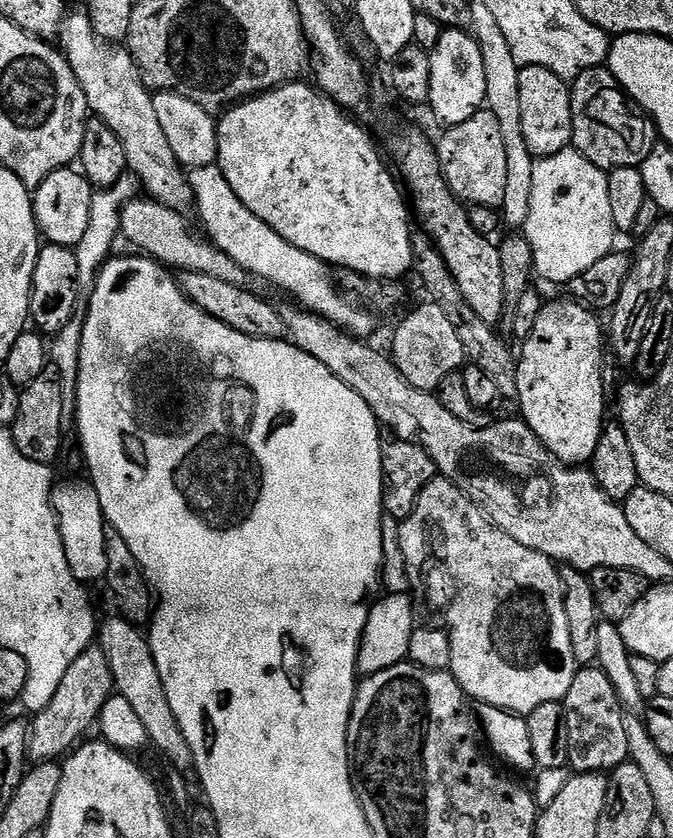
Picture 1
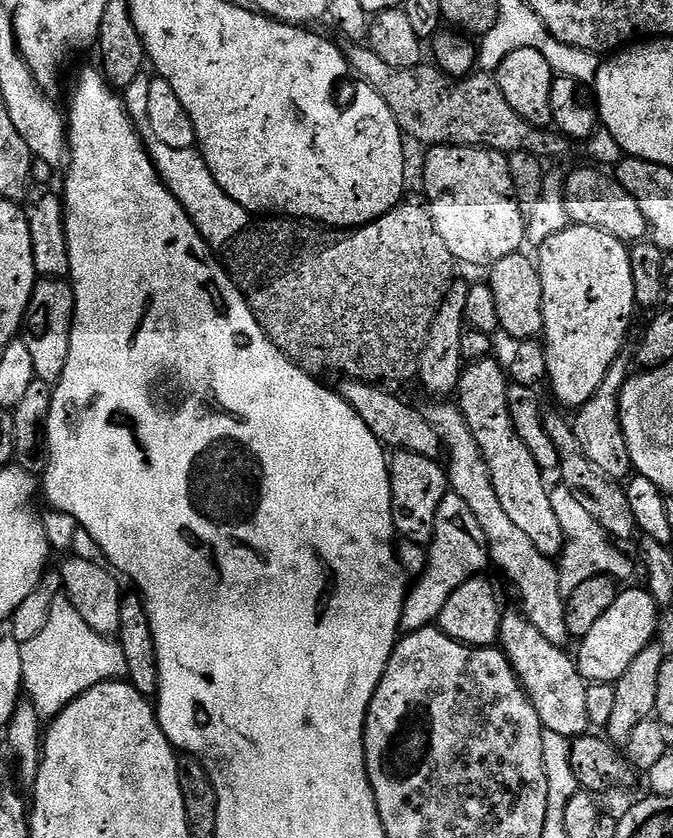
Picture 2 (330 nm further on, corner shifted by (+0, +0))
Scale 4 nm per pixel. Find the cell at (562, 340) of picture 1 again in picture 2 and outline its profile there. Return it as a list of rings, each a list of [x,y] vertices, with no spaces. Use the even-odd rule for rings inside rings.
[[[572,224],[564,228],[558,234],[546,238],[546,242],[539,245],[540,260],[538,267],[540,269],[540,281],[542,282],[542,314],[544,315],[544,330],[542,333],[542,343],[546,350],[546,377],[547,387],[552,387],[552,392],[556,395],[556,400],[560,404],[565,404],[569,410],[581,408],[587,400],[602,386],[602,378],[610,370],[612,363],[616,361],[617,356],[625,351],[626,344],[624,339],[628,336],[628,331],[632,328],[632,315],[638,312],[636,299],[634,298],[634,273],[630,268],[630,248],[629,245],[623,244],[614,234],[606,234],[606,230],[594,230],[594,226],[582,226],[581,224]]]

